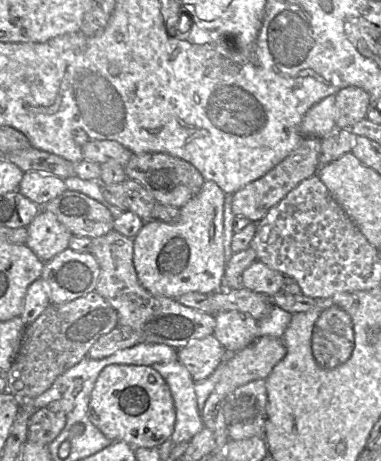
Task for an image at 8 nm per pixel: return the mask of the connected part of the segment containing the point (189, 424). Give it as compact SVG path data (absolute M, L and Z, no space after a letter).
M228 354L224 361L217 367L217 369L205 380L194 382L187 368L178 360L169 363L154 364L151 367L156 370L168 384L171 395L174 401L176 411L176 421L174 432L171 440L174 445L189 442L195 435L197 435L203 428L201 419L201 412L204 405L215 389L221 374L224 371L224 364L230 355Z

